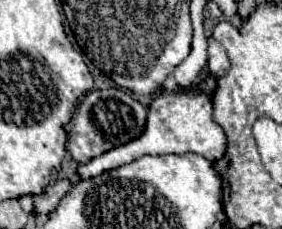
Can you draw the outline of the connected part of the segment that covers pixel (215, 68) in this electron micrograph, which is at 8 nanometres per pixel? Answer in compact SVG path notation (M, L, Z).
M209 39L209 73L215 79L219 79L227 73L227 69L229 69L229 59L225 49L215 39Z

